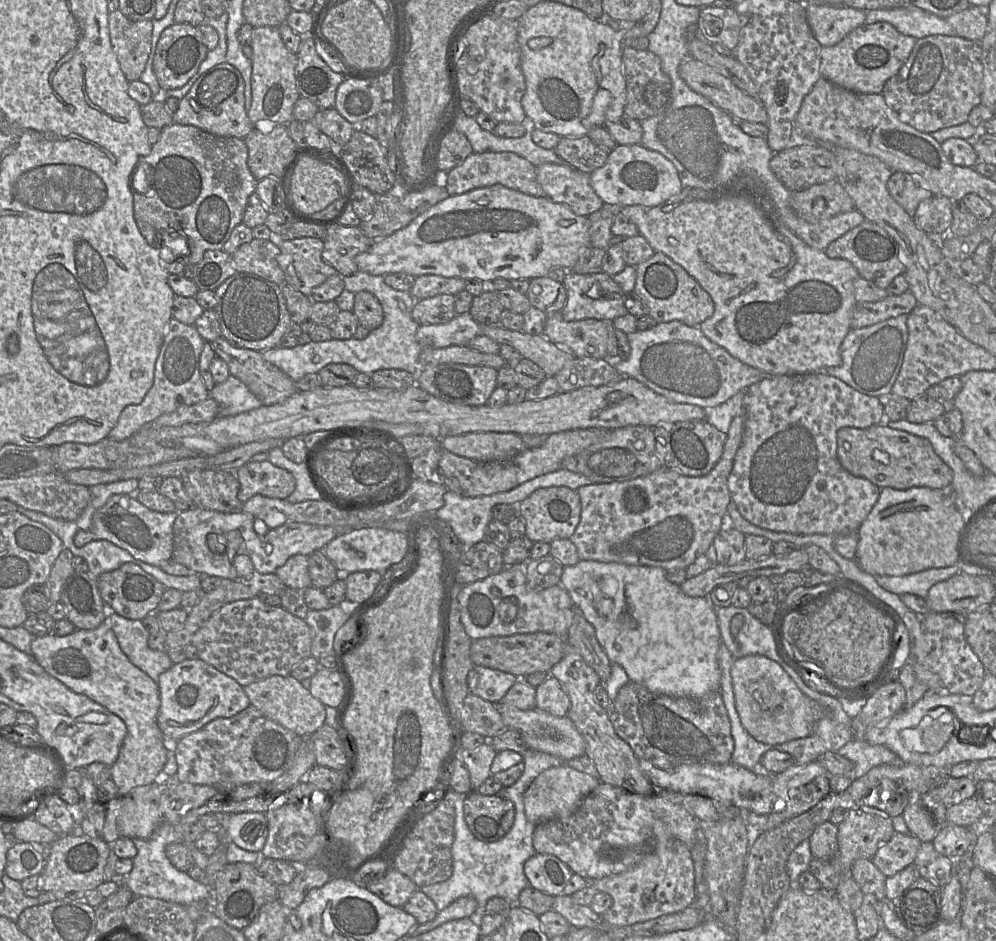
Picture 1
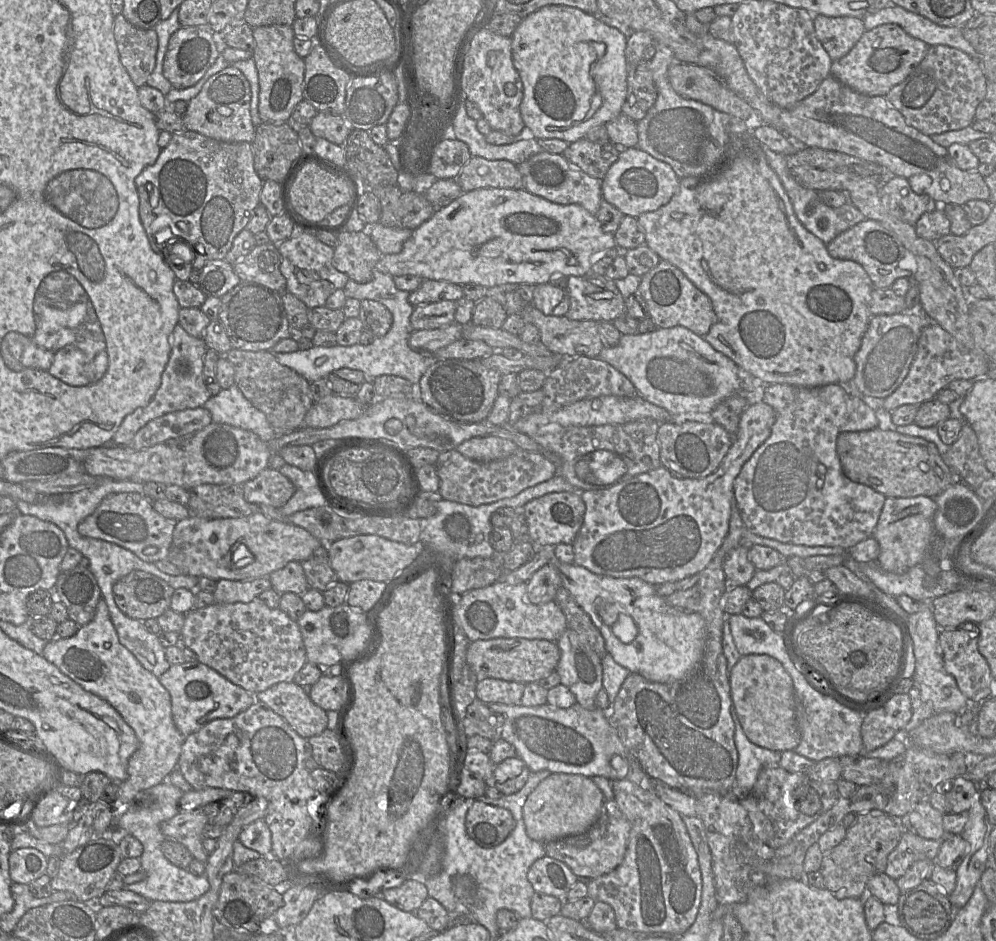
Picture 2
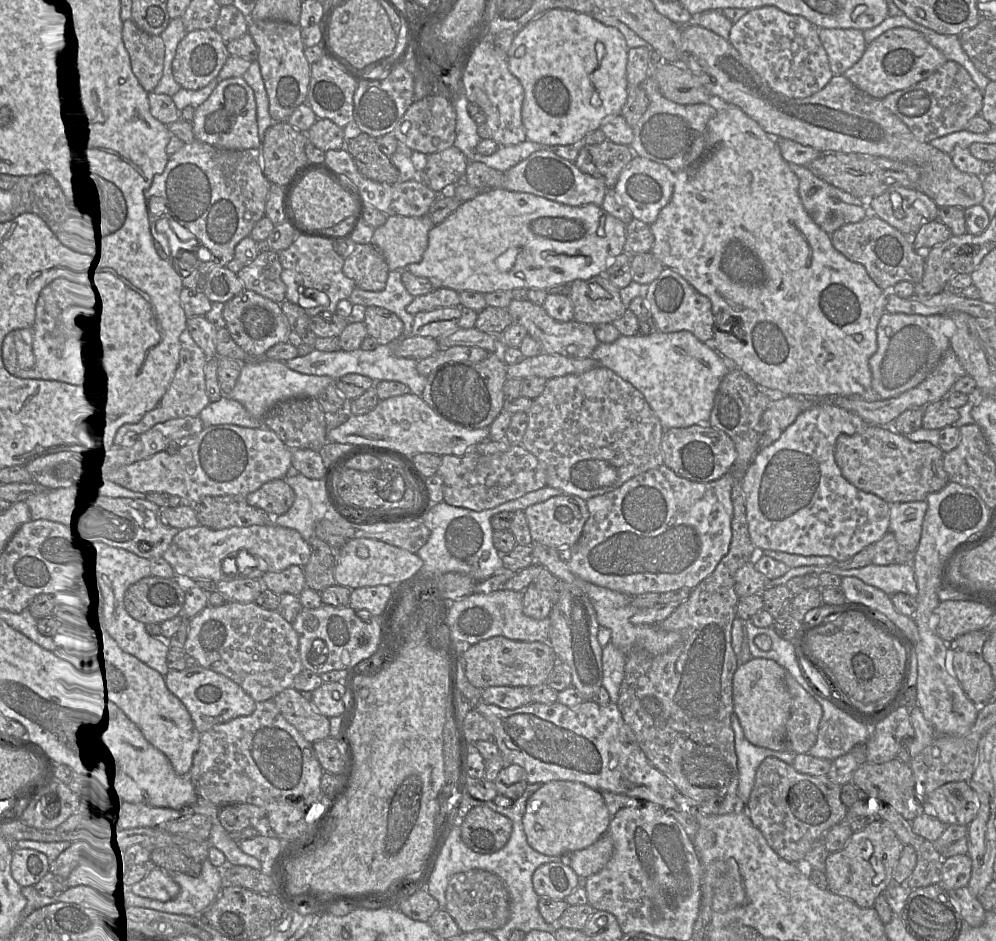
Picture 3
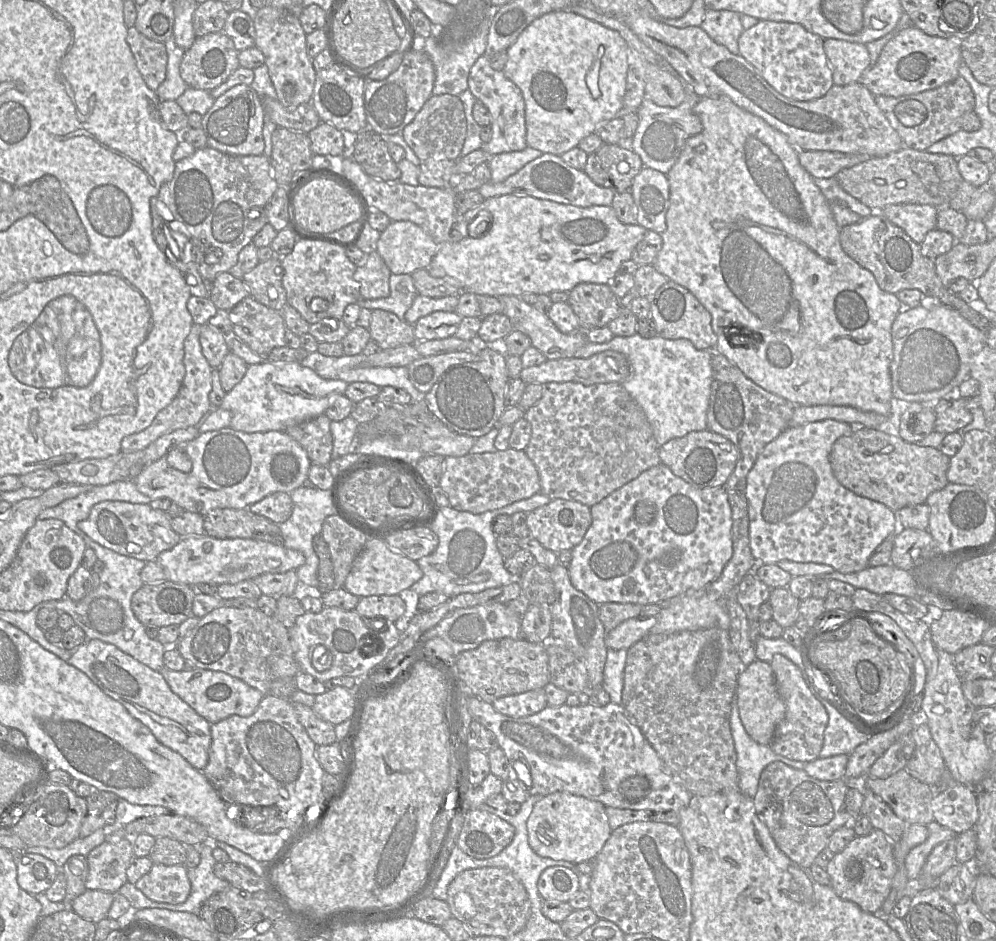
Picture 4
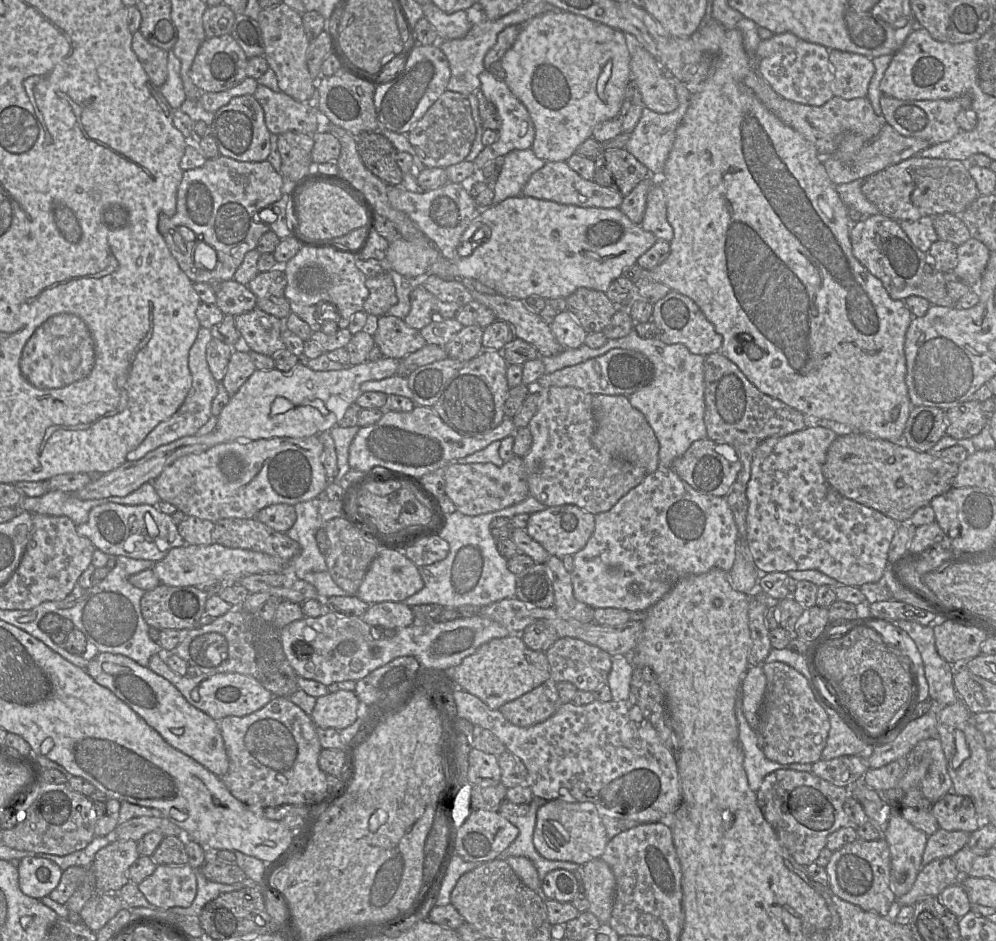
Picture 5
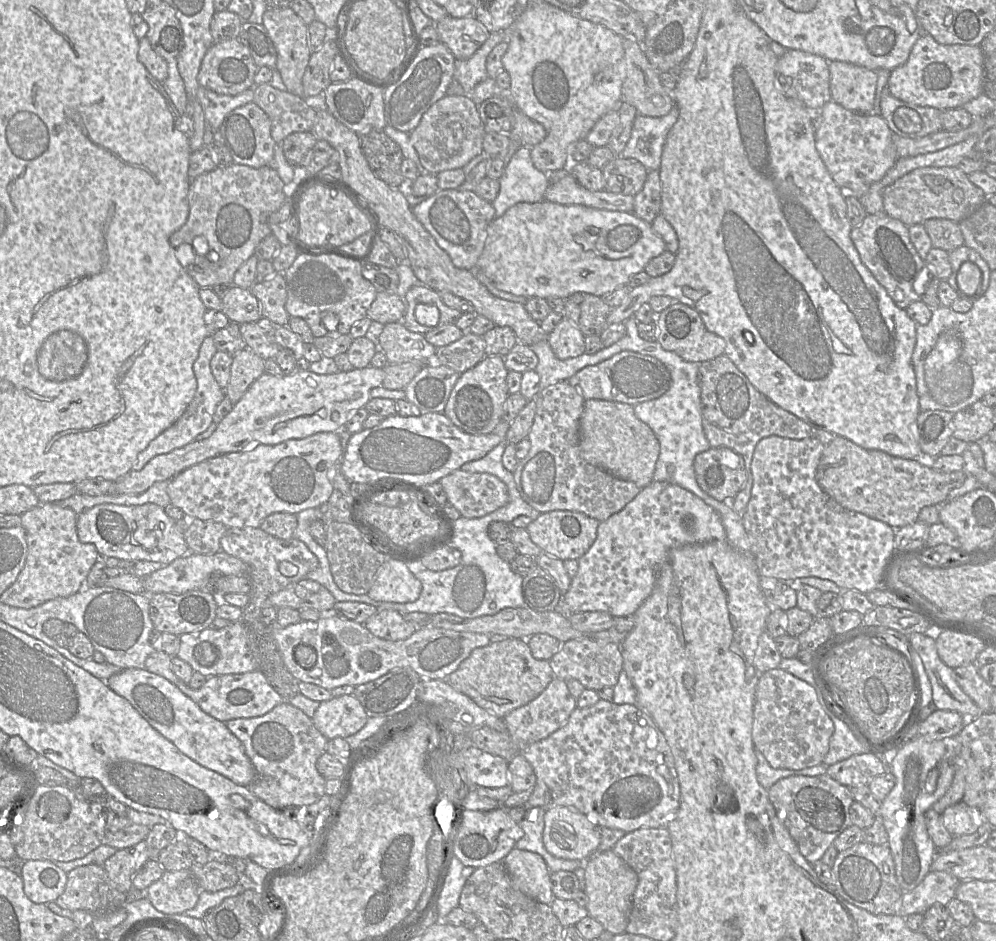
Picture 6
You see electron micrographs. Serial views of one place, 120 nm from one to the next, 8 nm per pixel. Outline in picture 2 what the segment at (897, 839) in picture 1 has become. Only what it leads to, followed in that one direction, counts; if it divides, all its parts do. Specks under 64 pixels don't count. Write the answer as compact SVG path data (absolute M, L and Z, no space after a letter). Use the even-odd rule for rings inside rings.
M906 830L895 849L888 855L885 874L893 880L902 877L918 860L932 860L937 857L942 840L928 840L913 830Z

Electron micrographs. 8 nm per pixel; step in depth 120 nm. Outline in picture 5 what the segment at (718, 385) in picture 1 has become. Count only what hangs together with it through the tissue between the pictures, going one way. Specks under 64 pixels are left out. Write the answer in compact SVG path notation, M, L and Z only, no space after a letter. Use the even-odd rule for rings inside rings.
M634 328L622 338L608 340L603 346L592 349L583 344L576 349L563 349L556 356L540 356L545 374L553 373L568 366L582 363L601 356L614 348L635 350L645 355L654 367L652 381L642 389L631 394L628 399L646 418L659 441L659 466L670 467L672 462L681 457L690 445L707 438L704 423L704 359L702 355L691 353L682 344L665 344L657 338L643 339Z

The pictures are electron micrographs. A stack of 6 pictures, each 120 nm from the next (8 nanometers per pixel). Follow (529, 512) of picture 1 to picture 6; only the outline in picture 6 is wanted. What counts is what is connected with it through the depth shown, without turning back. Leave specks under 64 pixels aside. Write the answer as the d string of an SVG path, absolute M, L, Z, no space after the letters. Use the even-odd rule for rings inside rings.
M553 510L541 513L526 527L531 541L543 553L564 560L577 560L584 555L596 539L599 521L584 513L569 510Z

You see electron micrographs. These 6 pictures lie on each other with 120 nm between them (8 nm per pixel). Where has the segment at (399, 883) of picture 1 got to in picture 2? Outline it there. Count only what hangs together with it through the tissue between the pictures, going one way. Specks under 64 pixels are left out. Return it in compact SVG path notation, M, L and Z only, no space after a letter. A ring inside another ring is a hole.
M413 874L400 886L384 890L380 897L400 910L416 913L429 894L423 878Z

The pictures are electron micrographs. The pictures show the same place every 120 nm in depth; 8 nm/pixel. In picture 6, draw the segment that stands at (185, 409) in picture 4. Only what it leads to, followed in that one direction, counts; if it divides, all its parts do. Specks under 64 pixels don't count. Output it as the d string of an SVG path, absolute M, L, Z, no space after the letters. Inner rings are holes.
M210 334L201 343L198 357L193 364L197 389L192 401L176 422L154 438L147 448L138 454L132 465L133 471L141 470L153 457L157 455L169 453L194 441L195 438L200 433L204 432L213 422L215 409L225 397L225 390L218 385L210 368L210 361L216 352L217 348Z

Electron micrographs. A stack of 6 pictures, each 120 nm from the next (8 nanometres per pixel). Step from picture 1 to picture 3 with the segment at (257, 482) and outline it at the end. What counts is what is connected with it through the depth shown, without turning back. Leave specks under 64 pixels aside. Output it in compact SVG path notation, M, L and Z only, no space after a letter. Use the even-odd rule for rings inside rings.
M275 479L246 495L249 505L260 508L269 515L286 513L295 501L295 492L285 479Z

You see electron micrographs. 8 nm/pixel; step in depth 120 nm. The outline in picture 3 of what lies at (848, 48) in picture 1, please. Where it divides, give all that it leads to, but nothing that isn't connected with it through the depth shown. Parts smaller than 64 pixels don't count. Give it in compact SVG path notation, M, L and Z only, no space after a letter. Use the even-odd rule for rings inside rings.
M906 27L891 28L866 46L861 59L844 73L857 88L875 99L910 87L933 74L947 61L918 31Z

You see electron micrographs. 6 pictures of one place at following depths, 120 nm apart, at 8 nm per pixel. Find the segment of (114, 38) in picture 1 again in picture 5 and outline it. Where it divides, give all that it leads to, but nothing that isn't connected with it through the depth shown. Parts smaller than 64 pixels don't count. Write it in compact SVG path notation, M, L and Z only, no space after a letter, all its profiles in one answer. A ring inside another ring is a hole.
M140 30L133 33L132 49L155 87L161 87L168 77L168 51L149 43Z

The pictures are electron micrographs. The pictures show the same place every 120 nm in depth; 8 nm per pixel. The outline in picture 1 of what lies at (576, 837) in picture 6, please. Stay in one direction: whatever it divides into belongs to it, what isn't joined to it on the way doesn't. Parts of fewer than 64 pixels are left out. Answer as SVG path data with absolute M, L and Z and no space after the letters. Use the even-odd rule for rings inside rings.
M559 763L538 775L526 790L524 794L526 817L535 826L545 821L567 818L600 783L601 781L593 776Z

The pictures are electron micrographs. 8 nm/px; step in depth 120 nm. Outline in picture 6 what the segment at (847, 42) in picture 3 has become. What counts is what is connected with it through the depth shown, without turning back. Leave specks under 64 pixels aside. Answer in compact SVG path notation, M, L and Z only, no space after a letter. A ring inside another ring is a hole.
M829 61L831 100L856 113L873 112L878 74L855 64Z

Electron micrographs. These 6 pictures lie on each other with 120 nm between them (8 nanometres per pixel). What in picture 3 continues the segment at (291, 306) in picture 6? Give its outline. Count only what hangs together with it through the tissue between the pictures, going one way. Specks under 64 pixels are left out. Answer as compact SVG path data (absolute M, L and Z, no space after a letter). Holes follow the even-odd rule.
M298 235L288 248L278 253L286 300L300 307L310 318L325 311L336 313L338 302L349 299L356 287L354 280L343 273L345 257L336 252L333 242L328 239Z

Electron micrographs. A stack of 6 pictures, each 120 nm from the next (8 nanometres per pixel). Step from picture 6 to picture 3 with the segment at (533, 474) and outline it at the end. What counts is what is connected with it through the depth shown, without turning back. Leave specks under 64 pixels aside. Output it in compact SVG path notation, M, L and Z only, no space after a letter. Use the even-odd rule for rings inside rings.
M600 366L582 374L570 374L549 379L543 392L532 401L532 405L526 414L528 416L528 425L521 445L543 464L547 486L560 489L564 494L575 495L586 501L594 496L613 491L629 479L663 465L661 439L665 429L660 420L647 403L643 394L607 367Z

